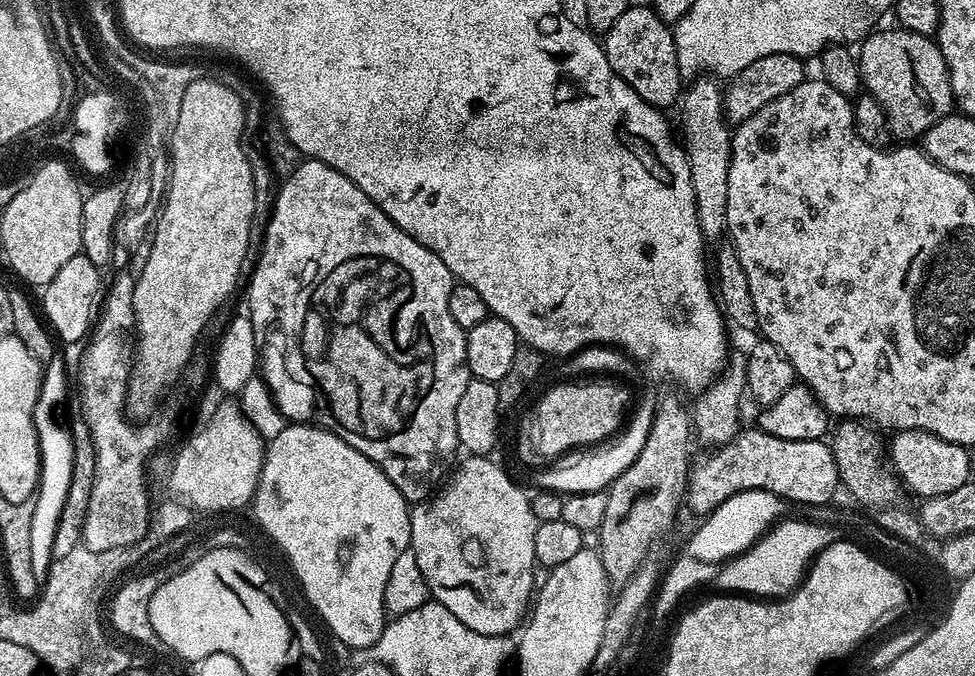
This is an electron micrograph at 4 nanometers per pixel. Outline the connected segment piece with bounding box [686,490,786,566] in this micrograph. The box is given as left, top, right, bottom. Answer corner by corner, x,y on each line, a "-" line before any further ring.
746,490
742,494
734,494
734,498
726,498
722,506
718,506
699,521
696,533
688,540
687,555
705,566
723,565
756,543
785,515
784,508
786,508
785,501
779,496
762,490

